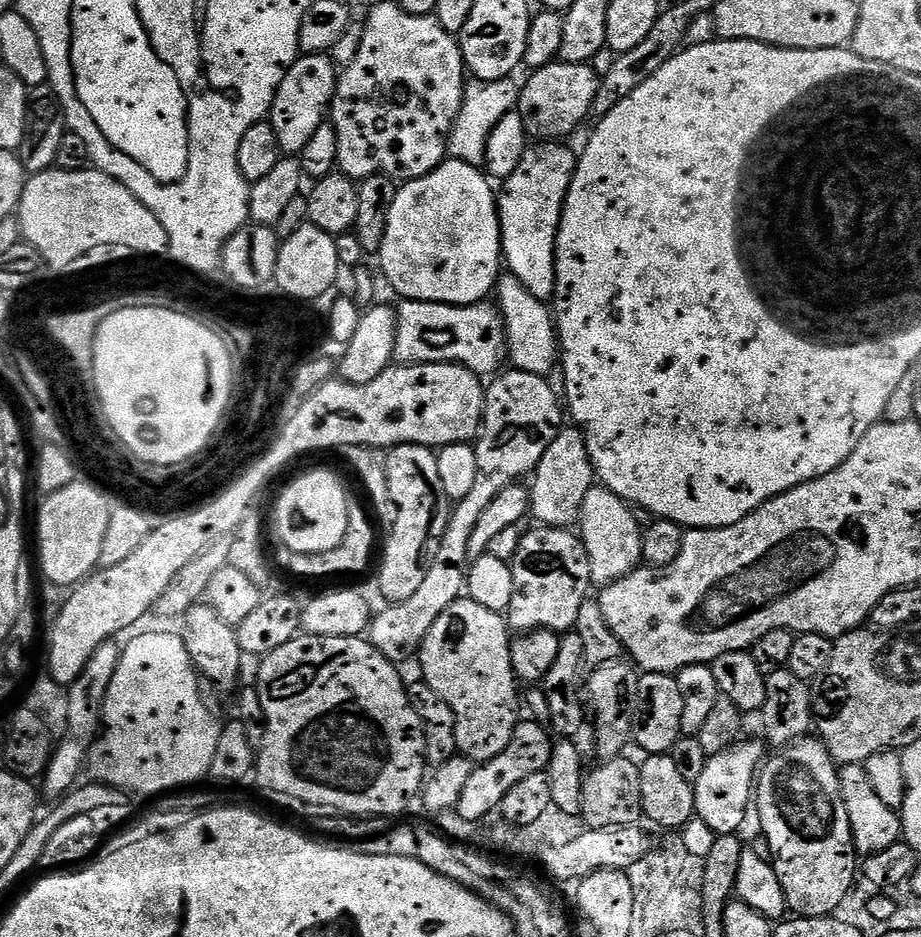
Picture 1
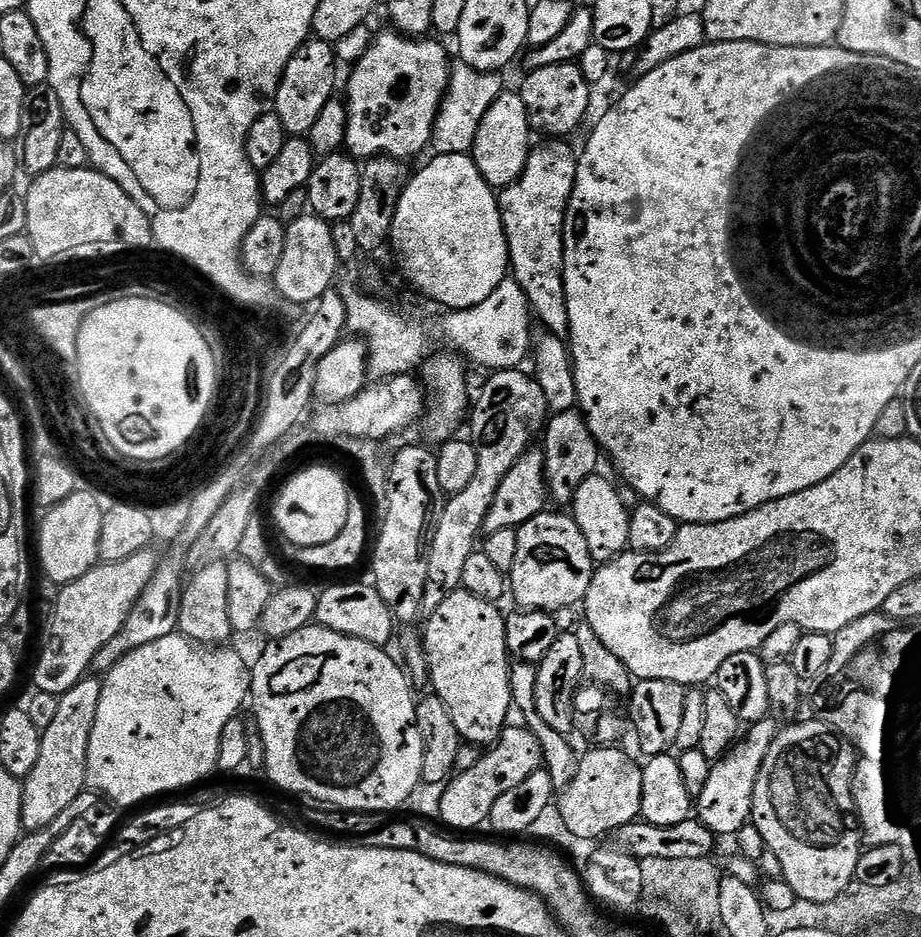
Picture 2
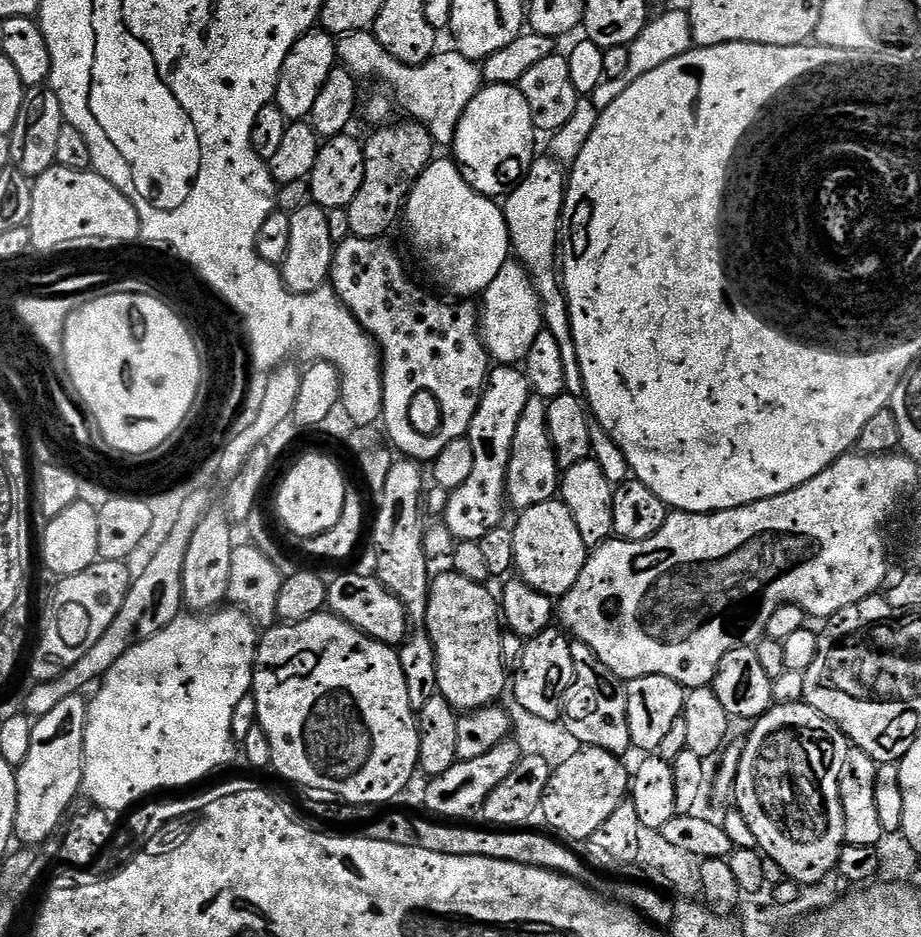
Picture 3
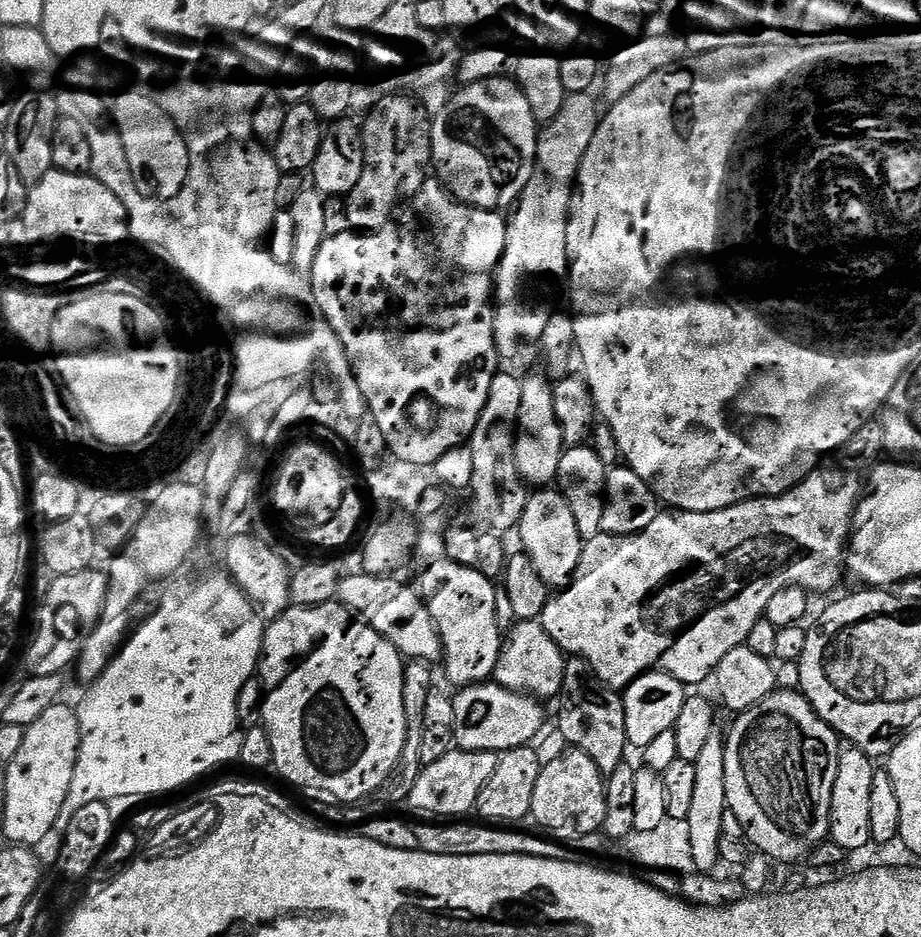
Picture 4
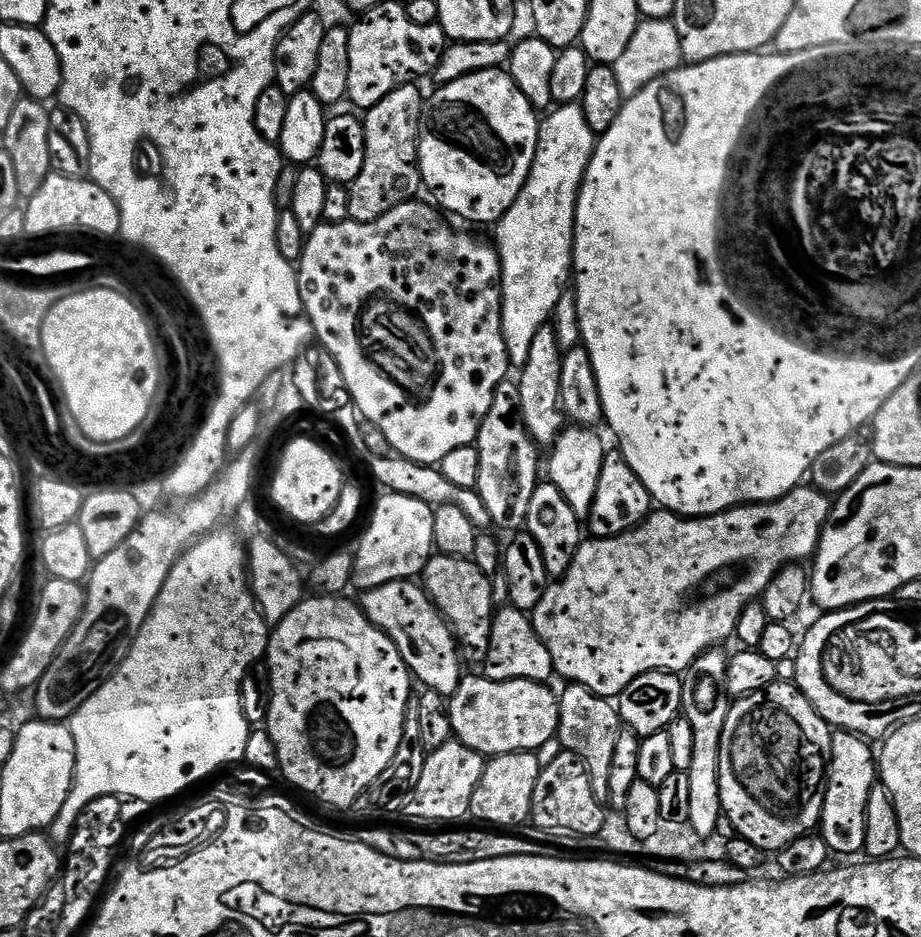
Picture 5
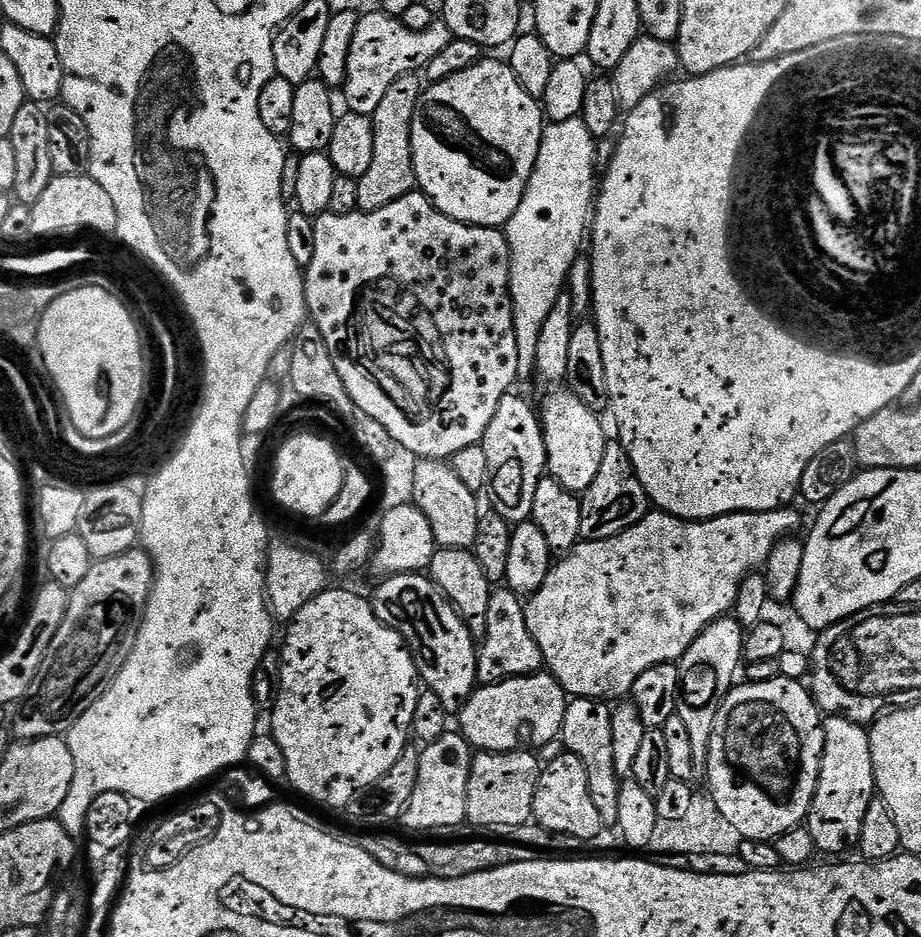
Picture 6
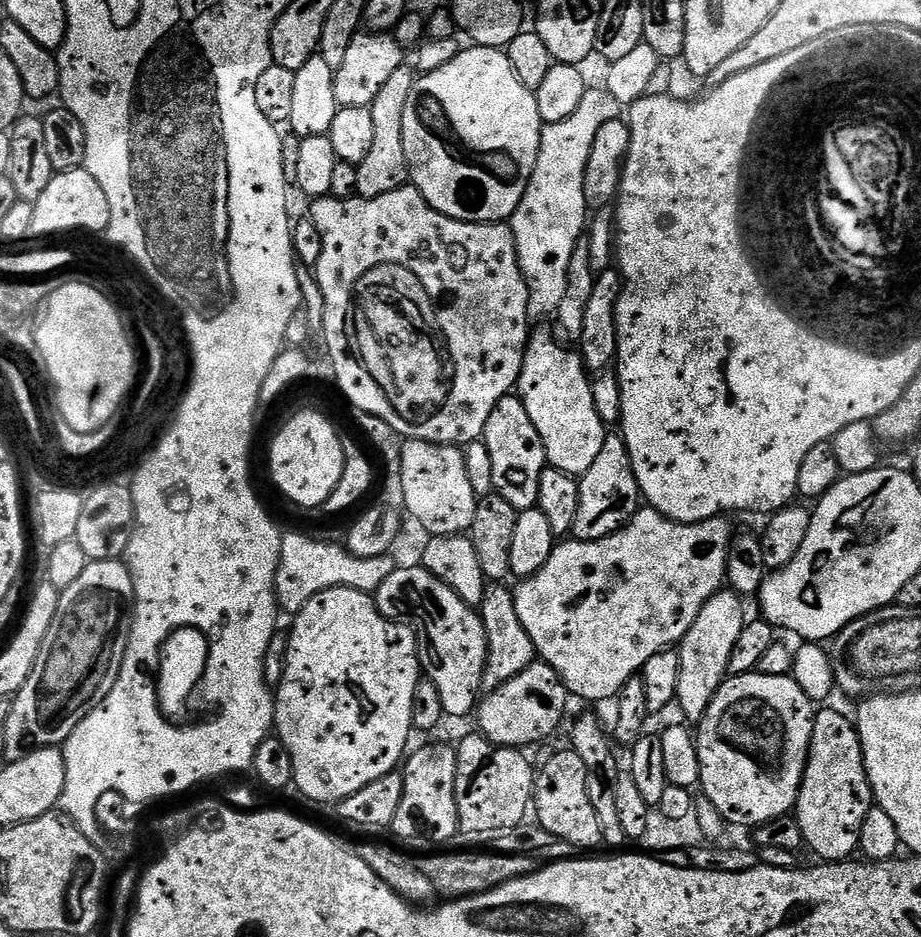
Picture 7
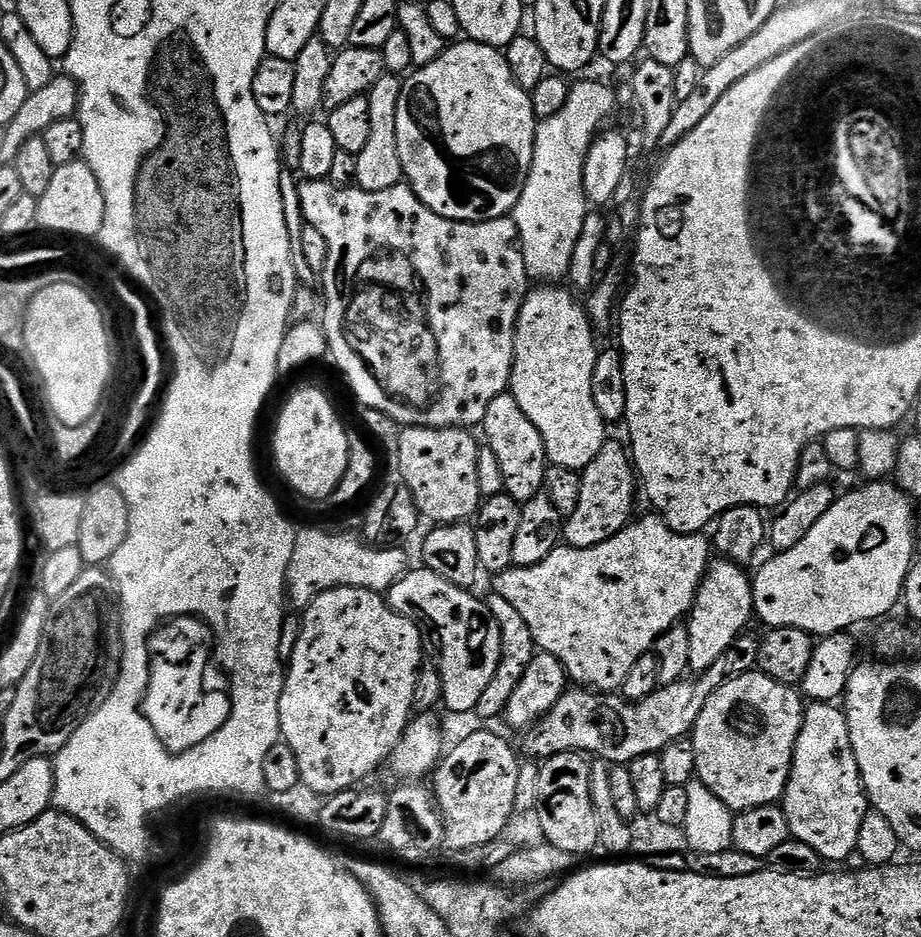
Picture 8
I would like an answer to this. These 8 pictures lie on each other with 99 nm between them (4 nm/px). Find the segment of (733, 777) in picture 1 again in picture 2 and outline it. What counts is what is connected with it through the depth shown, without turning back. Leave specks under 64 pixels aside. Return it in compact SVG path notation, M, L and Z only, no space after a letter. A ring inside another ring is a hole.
M771 714L753 721L727 755L711 765L708 780L696 797L696 816L716 836L737 835L751 819L754 782L779 729L779 720Z

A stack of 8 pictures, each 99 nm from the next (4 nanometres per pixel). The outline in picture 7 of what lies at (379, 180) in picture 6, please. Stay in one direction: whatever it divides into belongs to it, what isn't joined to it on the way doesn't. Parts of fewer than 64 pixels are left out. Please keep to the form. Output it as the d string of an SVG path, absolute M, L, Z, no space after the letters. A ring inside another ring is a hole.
M405 66L394 70L394 74L390 74L389 80L382 85L382 90L378 90L378 98L374 98L371 107L374 118L374 143L366 153L366 158L362 158L362 162L356 165L356 195L364 200L373 200L382 194L390 194L409 183L406 150L402 142L402 118L406 114L406 101L410 99L410 90L415 81L416 76L411 67Z

